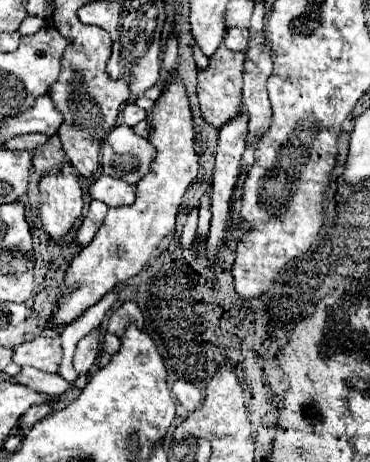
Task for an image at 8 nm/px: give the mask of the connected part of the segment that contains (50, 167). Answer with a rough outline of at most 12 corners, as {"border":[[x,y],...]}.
{"border":[[59,137],[35,149],[33,167],[39,175],[63,169]]}

